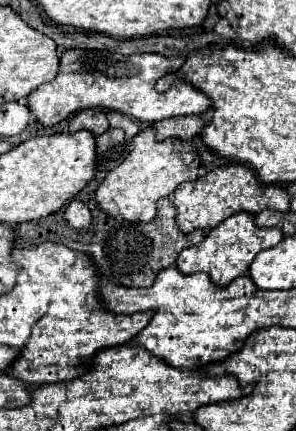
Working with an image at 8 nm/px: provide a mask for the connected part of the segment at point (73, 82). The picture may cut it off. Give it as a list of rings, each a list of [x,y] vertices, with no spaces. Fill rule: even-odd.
[[[65,50],[61,54],[57,78],[41,84],[35,92],[27,96],[27,102],[43,126],[55,126],[69,114],[87,108],[111,108],[141,122],[159,122],[173,116],[203,114],[211,108],[211,100],[185,80],[175,82],[165,92],[155,90],[157,80],[171,72],[177,72],[183,66],[183,62],[185,62],[183,56],[171,56],[171,58],[161,54],[123,56],[107,50],[89,50],[89,52]]]

